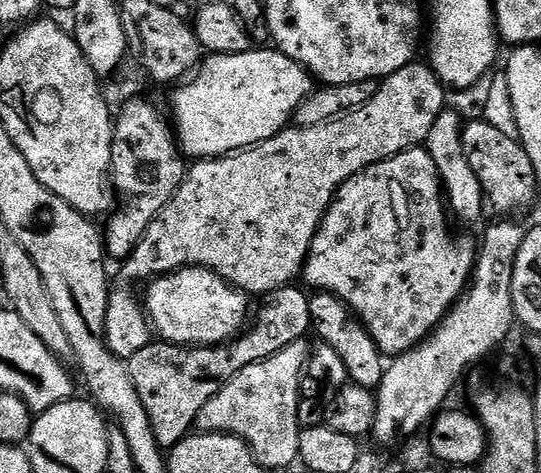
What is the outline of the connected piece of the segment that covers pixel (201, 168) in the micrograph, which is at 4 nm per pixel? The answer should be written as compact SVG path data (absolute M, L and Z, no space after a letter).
M414 60L408 66L399 68L399 72L395 72L390 78L384 79L378 85L375 96L371 96L371 100L367 100L367 104L363 104L363 108L352 110L351 113L344 114L342 118L337 118L334 122L319 124L315 128L293 126L282 130L271 140L261 142L257 146L250 146L247 150L239 150L237 153L230 154L224 158L207 158L194 161L186 169L185 178L181 181L181 187L175 192L175 196L163 208L163 212L159 212L159 216L155 216L155 220L147 228L143 240L139 240L133 256L124 259L122 266L125 267L121 270L122 280L145 284L154 278L172 274L175 270L183 270L187 266L201 266L205 270L213 270L224 282L229 283L230 286L236 286L238 290L249 296L254 296L253 294L264 296L275 292L279 288L296 283L302 277L305 268L305 258L309 254L311 244L315 240L317 229L321 226L323 219L325 219L326 212L329 211L329 205L333 203L333 198L337 195L338 188L347 180L351 180L351 176L355 176L363 168L367 168L376 162L387 160L399 152L409 150L412 146L424 144L431 132L431 124L435 124L435 120L439 120L441 111L446 109L445 94L447 94L446 87L442 86L440 80L437 79L437 74L433 71L432 66L424 61Z

